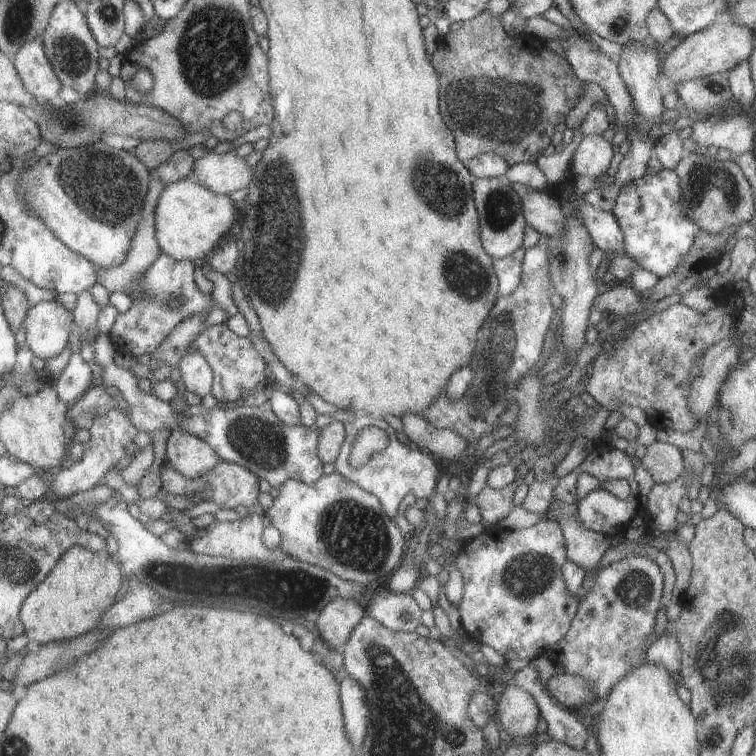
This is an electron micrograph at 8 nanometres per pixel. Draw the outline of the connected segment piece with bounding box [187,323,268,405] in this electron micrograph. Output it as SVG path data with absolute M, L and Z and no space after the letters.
M217 323L203 329L187 348L197 351L212 370L209 393L221 405L236 404L248 393L263 388L268 383L265 361L254 349L252 342L247 337L235 335L233 331L227 329L225 323Z

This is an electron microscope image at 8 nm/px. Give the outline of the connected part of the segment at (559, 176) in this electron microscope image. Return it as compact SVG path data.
M578 128L574 129L572 134L573 137L571 138L571 142L569 142L567 146L560 146L557 149L557 152L551 156L543 156L539 154L534 162L540 172L544 174L548 184L555 184L555 182L563 181L563 172L565 172L567 166L569 166L572 152L584 137Z

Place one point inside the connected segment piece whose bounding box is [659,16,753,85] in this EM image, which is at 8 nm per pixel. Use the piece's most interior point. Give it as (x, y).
(716, 48)

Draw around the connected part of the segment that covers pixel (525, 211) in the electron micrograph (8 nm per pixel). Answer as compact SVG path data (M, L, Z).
M544 190L532 191L520 197L521 214L527 226L539 235L554 237L561 235L566 219L555 198L547 196Z

